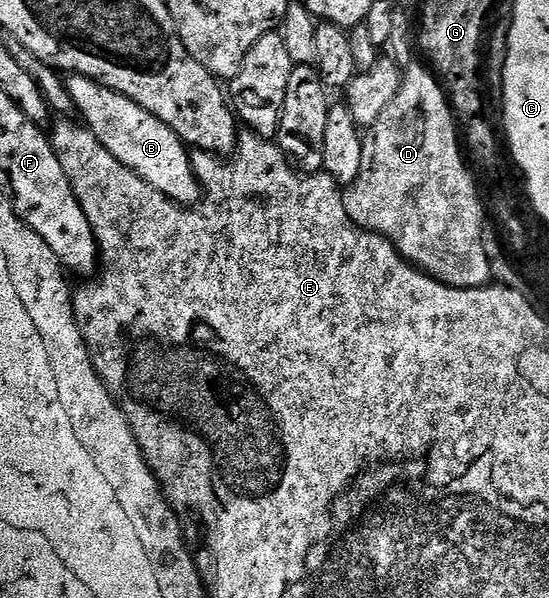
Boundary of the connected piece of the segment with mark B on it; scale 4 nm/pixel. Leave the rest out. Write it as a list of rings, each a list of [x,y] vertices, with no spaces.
[[[71,74],[66,79],[66,88],[74,102],[74,110],[80,116],[81,122],[89,127],[100,145],[116,157],[132,173],[136,173],[152,189],[164,193],[172,202],[179,205],[194,205],[200,199],[200,184],[194,176],[194,166],[190,164],[191,152],[187,144],[182,142],[160,117],[148,113],[136,101],[108,89],[97,83],[95,79],[89,79],[83,75]]]

